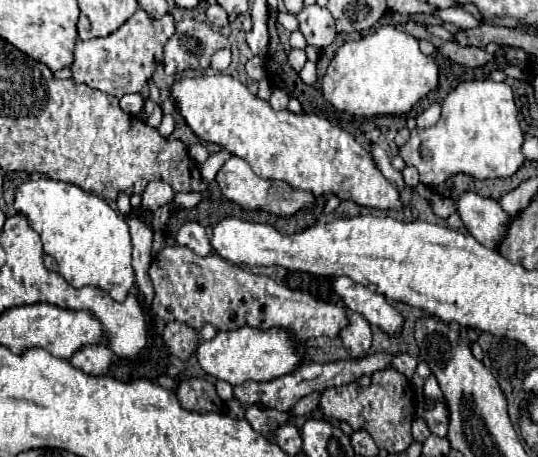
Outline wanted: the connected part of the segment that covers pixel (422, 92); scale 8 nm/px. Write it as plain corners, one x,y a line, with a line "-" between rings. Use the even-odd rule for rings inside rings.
392,24
378,28
374,34
356,42
342,44
322,78
324,98
336,110
364,118
408,114
412,106
436,86
438,66
434,58
420,50
414,36
398,30

